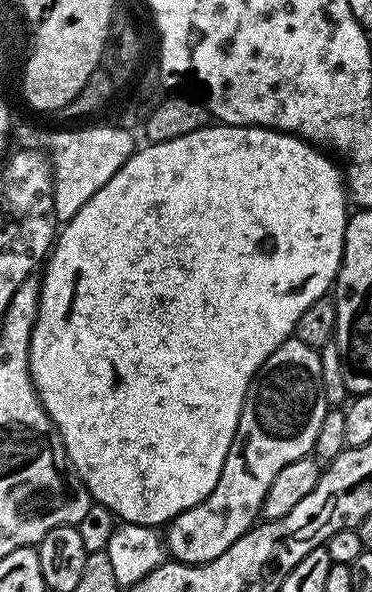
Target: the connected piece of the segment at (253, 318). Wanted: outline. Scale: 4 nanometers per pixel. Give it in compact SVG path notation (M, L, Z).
M210 125L195 133L175 137L166 143L149 143L142 151L141 148L134 150L133 156L123 164L119 173L115 173L115 177L111 177L111 181L107 181L107 185L103 185L103 189L99 189L99 193L95 193L95 197L91 197L91 201L87 201L87 205L83 205L83 209L79 209L79 213L75 213L75 217L68 219L60 228L43 267L45 275L40 276L39 313L36 321L33 322L29 368L37 396L41 398L41 403L47 409L49 416L53 418L53 423L61 434L61 440L65 446L67 457L73 464L73 470L85 482L85 487L89 490L94 504L105 506L121 523L160 528L162 525L168 524L169 520L175 518L179 513L199 505L199 501L208 497L211 489L215 489L215 481L219 481L219 473L223 473L223 461L227 461L227 453L231 449L233 438L237 432L245 394L249 386L253 384L253 378L257 376L258 369L265 364L271 353L275 353L275 349L279 349L279 345L283 345L285 340L293 335L295 325L299 321L299 317L303 317L304 311L309 306L315 305L315 301L326 298L330 294L331 288L336 284L337 271L341 268L341 258L345 248L345 230L349 224L351 207L347 202L347 184L342 168L338 164L336 167L328 157L330 158L320 146L314 145L308 139L302 139L299 135L289 135L286 131L272 131L270 127Z

